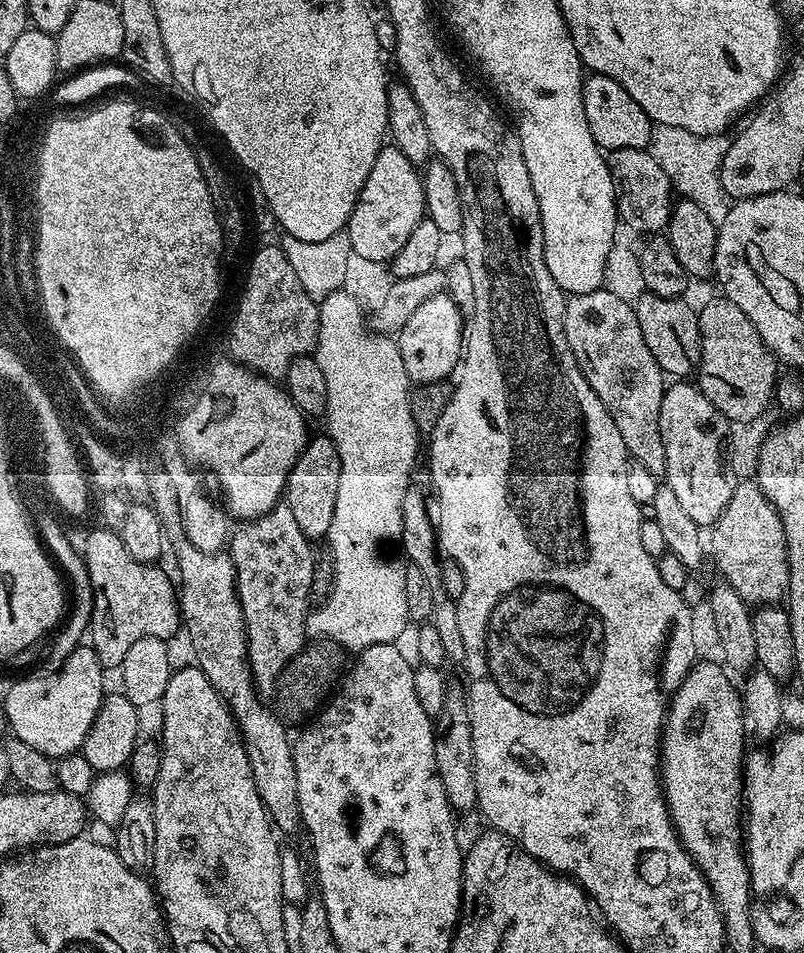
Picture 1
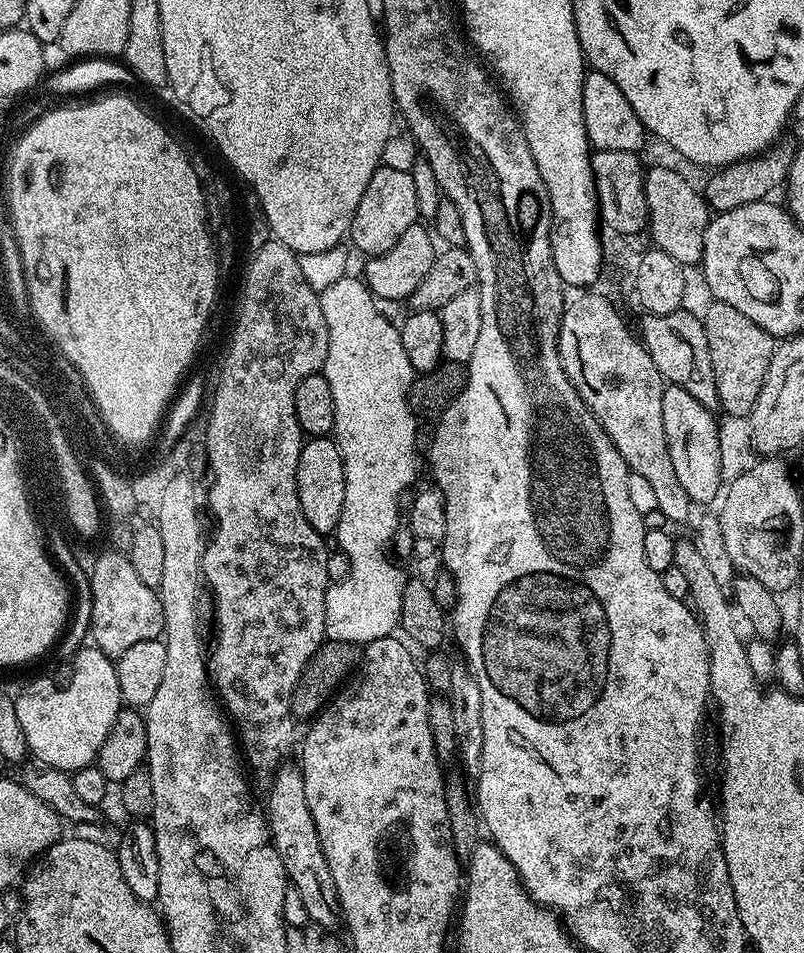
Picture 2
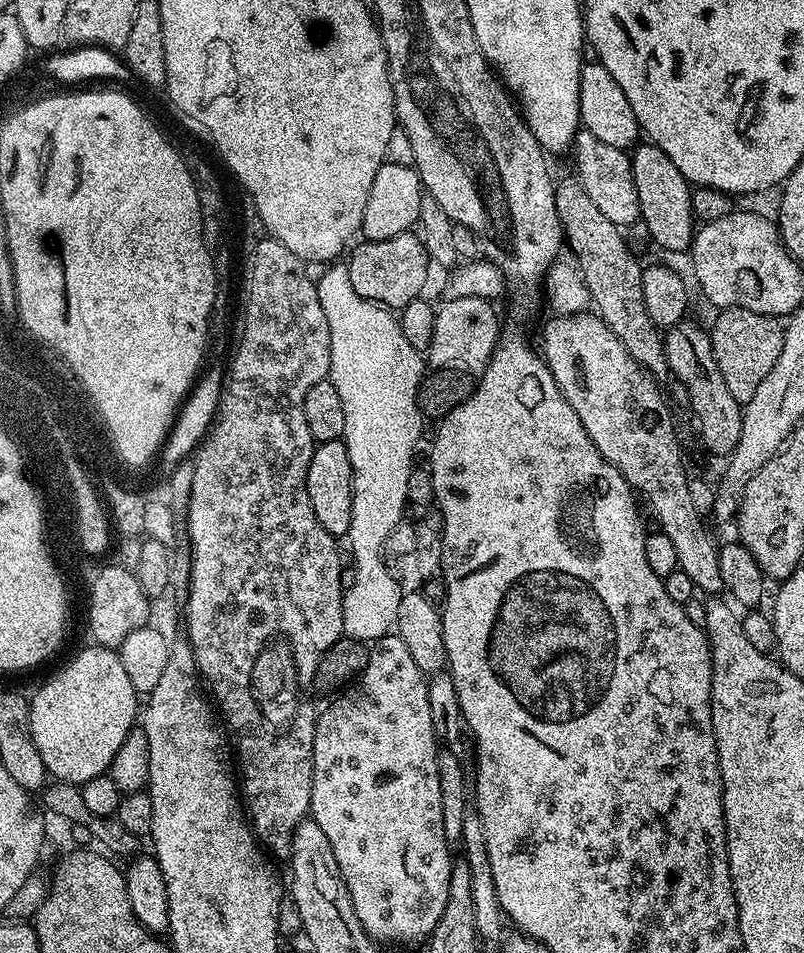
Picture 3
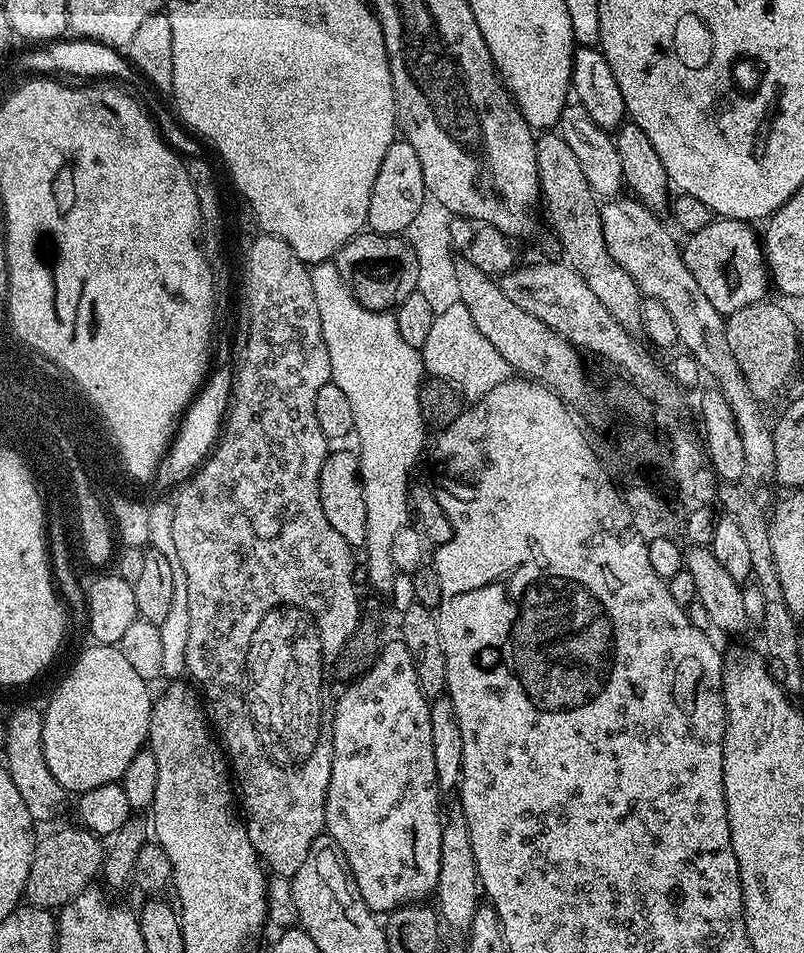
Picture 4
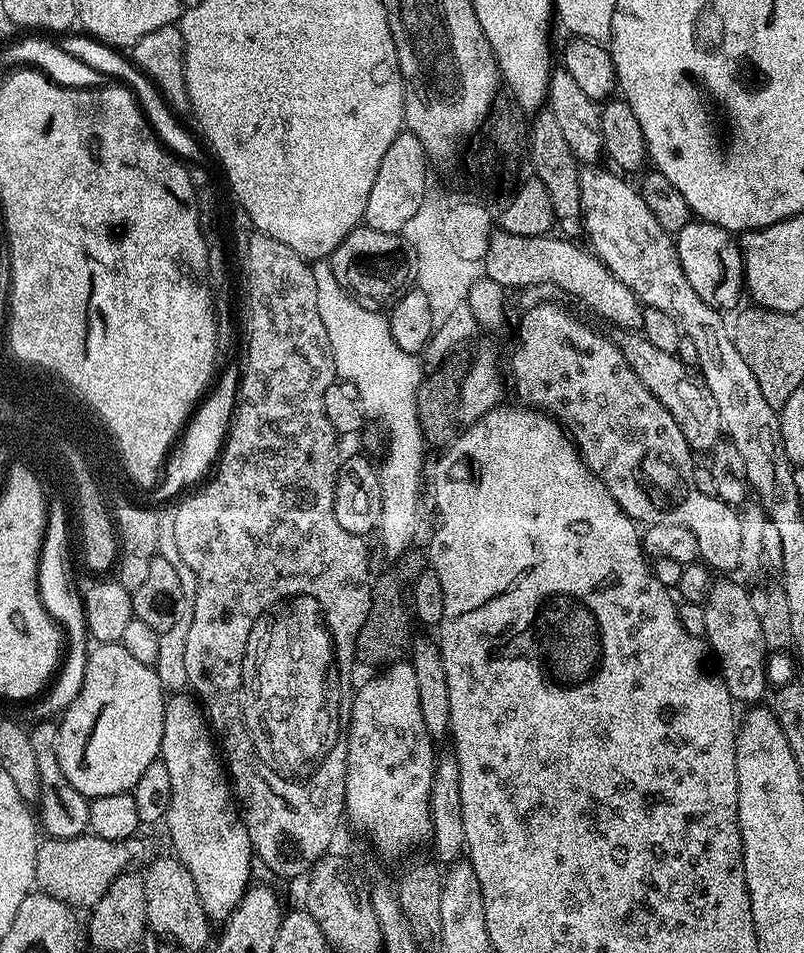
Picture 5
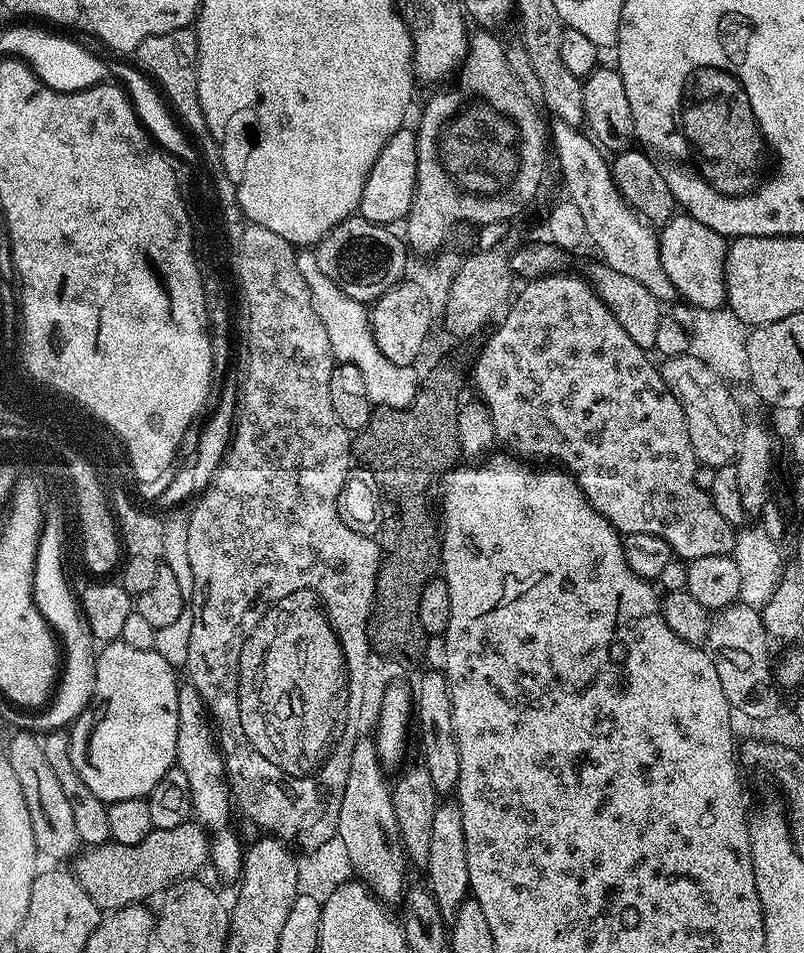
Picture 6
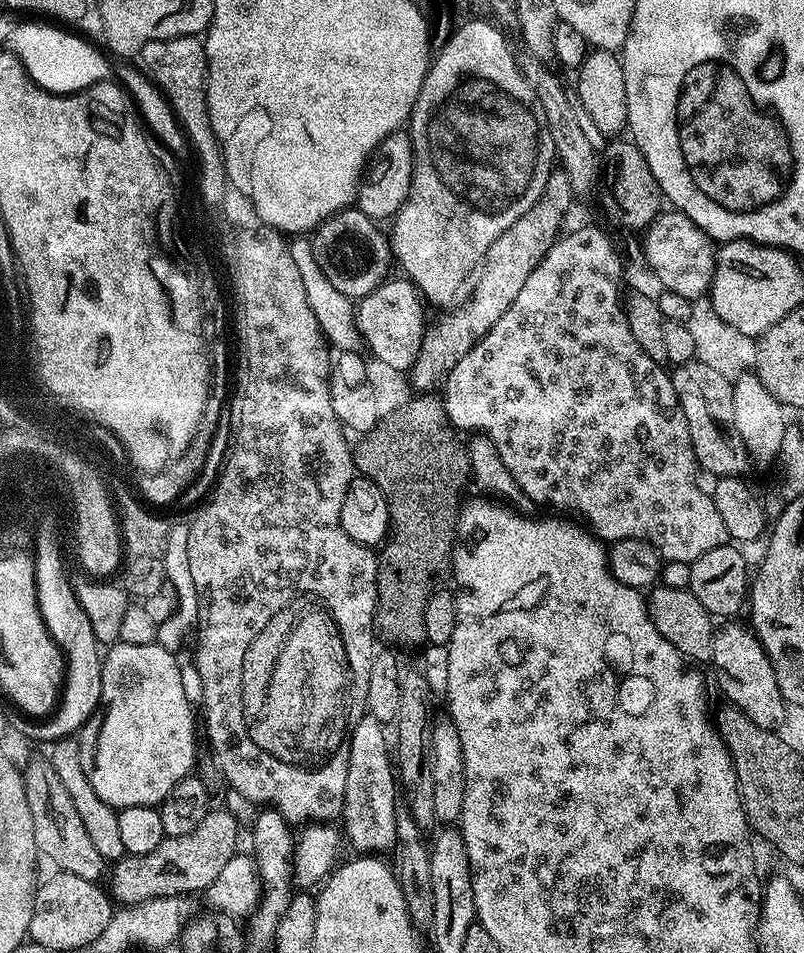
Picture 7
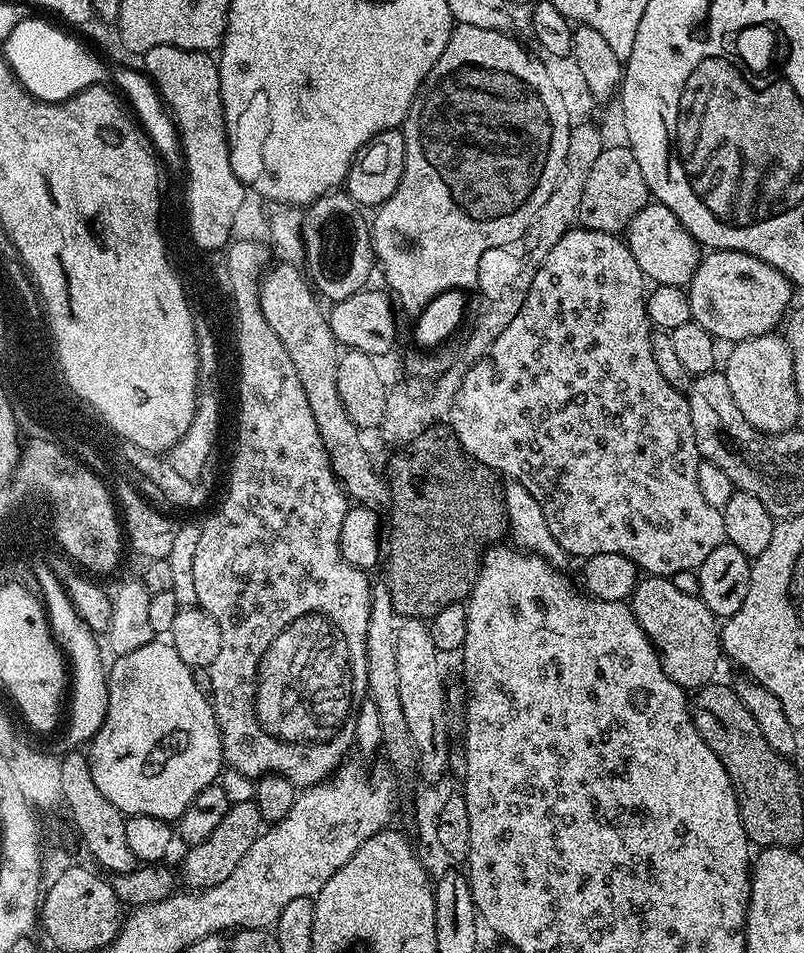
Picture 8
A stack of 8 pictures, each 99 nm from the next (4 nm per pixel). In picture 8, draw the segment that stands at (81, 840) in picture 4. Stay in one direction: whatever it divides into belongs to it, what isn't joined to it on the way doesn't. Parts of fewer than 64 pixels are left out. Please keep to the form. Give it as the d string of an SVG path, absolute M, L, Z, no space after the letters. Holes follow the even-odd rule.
M255 799L229 803L226 818L222 818L222 822L218 822L214 834L210 834L210 838L206 838L206 842L191 845L187 849L184 865L178 868L183 883L185 880L188 883L185 885L189 889L203 890L218 886L218 882L226 882L226 878L230 878L230 874L234 874L238 862L242 862L242 858L246 858L246 854L250 854L250 846L254 846L254 842L260 837L265 824Z

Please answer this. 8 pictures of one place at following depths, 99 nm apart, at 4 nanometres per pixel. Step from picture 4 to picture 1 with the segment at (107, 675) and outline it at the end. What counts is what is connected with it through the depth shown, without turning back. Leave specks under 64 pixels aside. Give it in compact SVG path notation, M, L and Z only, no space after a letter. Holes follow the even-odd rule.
M90 646L78 647L57 672L39 675L10 685L4 696L2 711L8 719L11 735L53 758L81 751L106 695L106 670L100 665L98 654Z

